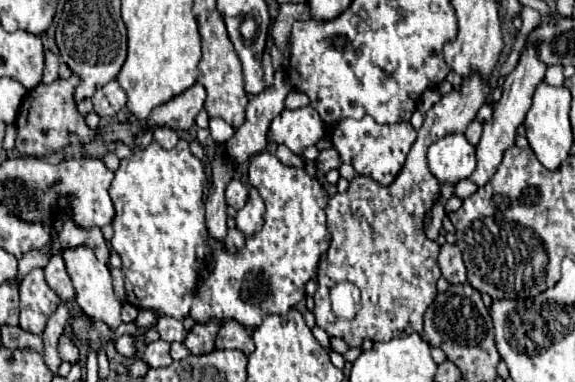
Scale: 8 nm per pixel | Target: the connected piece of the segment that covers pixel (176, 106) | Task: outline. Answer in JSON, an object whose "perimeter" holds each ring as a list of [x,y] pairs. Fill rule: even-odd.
{"perimeter":[[[195,83],[191,89],[183,91],[183,95],[177,95],[175,99],[171,99],[171,103],[157,107],[151,113],[151,119],[147,119],[141,125],[145,127],[165,125],[171,129],[189,129],[191,125],[195,125],[195,117],[205,105],[205,97],[207,97],[205,87],[201,83]]]}

